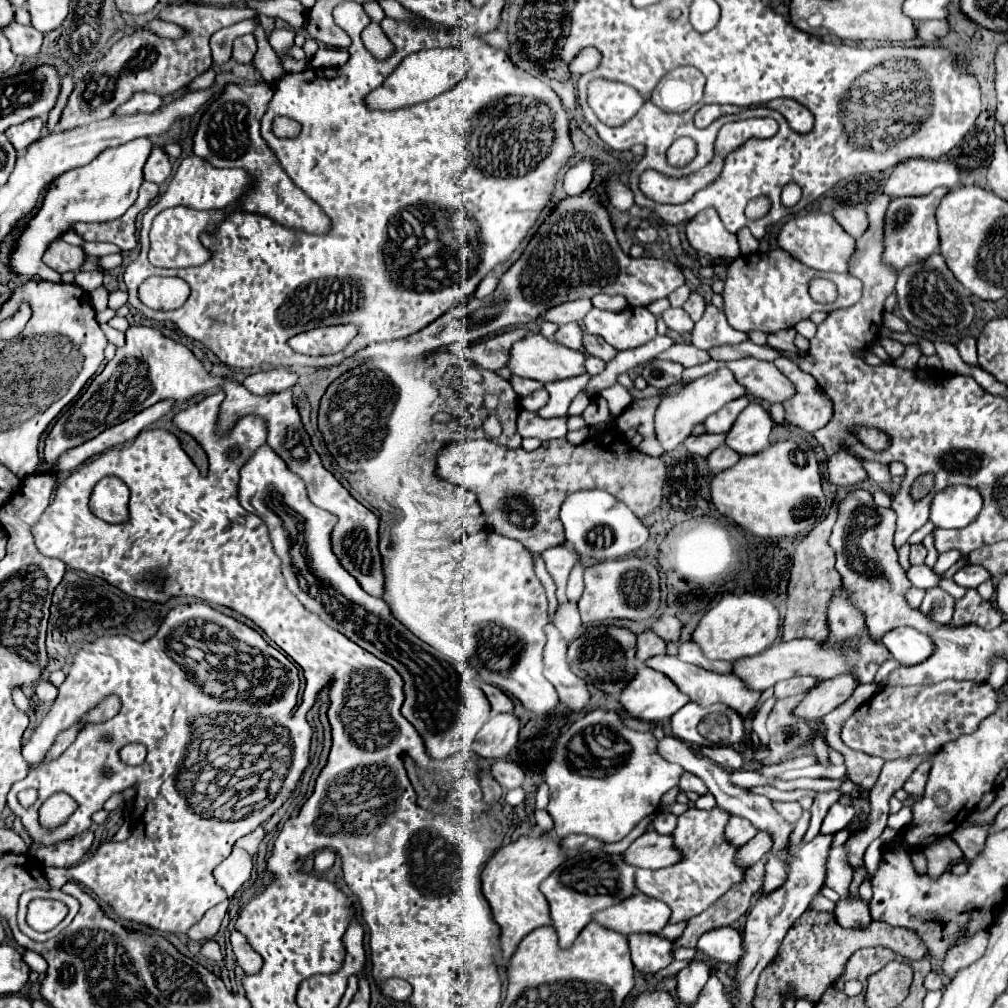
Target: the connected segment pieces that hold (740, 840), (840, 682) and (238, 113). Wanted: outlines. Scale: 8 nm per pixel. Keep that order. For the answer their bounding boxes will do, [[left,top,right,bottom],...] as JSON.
[[724,818,758,846],[794,674,858,722],[192,81,330,234]]

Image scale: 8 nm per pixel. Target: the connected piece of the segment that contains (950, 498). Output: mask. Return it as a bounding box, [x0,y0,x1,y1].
[930,486,982,528]

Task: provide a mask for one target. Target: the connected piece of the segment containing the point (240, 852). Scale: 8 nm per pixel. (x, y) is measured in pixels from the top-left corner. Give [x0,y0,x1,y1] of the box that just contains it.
[214,846,252,898]

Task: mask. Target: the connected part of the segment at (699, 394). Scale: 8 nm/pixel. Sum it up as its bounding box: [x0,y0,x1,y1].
[656,368,748,450]

